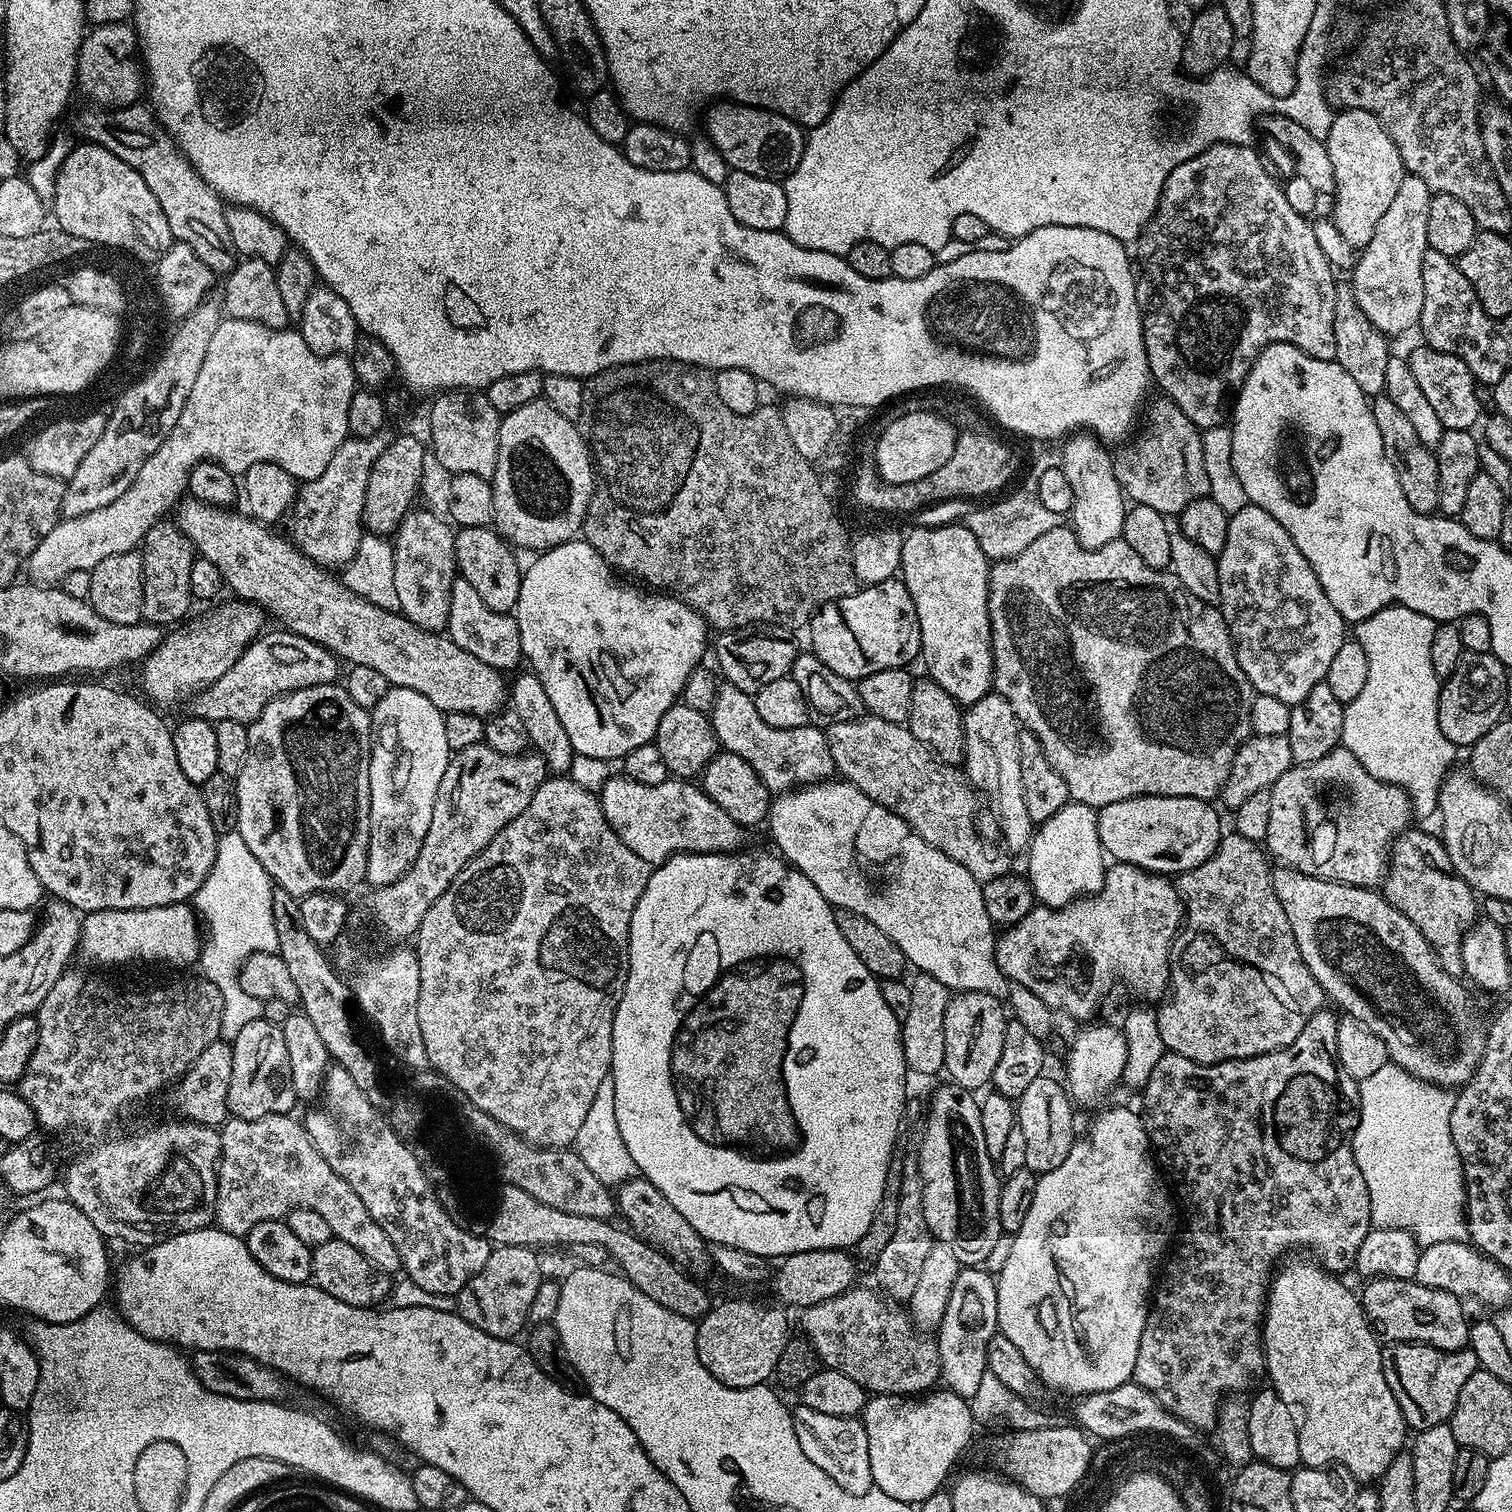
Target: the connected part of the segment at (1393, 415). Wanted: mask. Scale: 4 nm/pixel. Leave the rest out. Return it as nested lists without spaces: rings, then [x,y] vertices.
[[[1379,395],[1371,401],[1374,422],[1378,422],[1378,434],[1382,434],[1382,446],[1386,446],[1386,458],[1390,458],[1390,466],[1394,466],[1394,474],[1398,474],[1398,483],[1402,485],[1402,494],[1406,494],[1406,502],[1418,510],[1418,514],[1433,515],[1438,509],[1438,462],[1433,449],[1422,446],[1414,426],[1402,414],[1395,402],[1390,402],[1386,395]]]

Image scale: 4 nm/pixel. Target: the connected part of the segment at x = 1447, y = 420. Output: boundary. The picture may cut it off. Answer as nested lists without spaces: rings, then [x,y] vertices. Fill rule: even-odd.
[[[1421,343],[1421,348],[1416,348],[1406,356],[1410,370],[1414,373],[1414,379],[1426,394],[1433,410],[1438,413],[1438,419],[1442,421],[1445,428],[1454,430],[1475,429],[1477,420],[1482,415],[1480,409],[1480,396],[1476,393],[1478,382],[1470,374],[1466,362],[1454,354],[1446,354],[1437,348],[1431,348],[1427,343]]]

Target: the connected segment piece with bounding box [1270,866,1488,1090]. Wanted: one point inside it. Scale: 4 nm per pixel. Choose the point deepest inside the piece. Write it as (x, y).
(1369, 958)

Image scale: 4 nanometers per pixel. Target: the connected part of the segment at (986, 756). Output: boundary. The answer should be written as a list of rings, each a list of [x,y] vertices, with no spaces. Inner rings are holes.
[[[995,690],[987,692],[978,702],[967,705],[964,718],[963,771],[973,785],[979,786],[992,803],[996,824],[1000,827],[1003,847],[1009,853],[1023,853],[1032,843],[1034,825],[1026,811],[1026,794],[1022,794],[1022,762],[1018,758],[1018,738],[1022,725],[1014,714],[1014,706]]]

